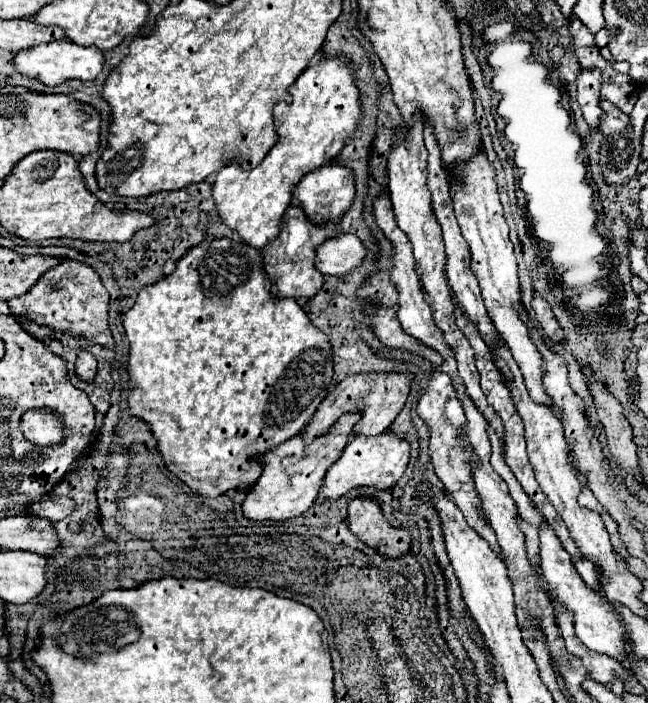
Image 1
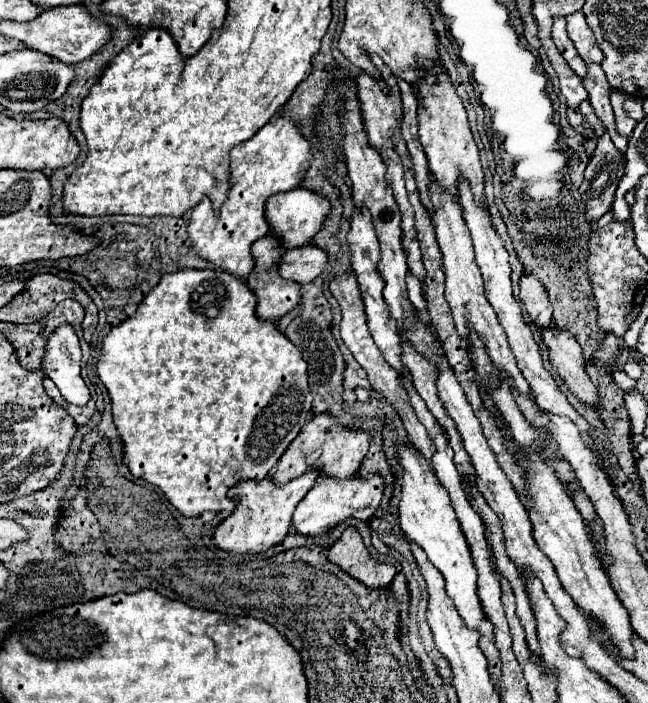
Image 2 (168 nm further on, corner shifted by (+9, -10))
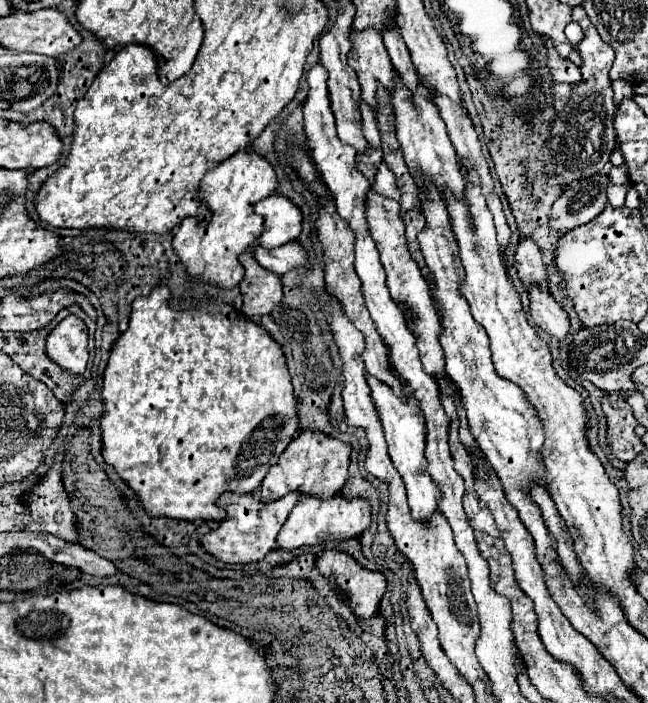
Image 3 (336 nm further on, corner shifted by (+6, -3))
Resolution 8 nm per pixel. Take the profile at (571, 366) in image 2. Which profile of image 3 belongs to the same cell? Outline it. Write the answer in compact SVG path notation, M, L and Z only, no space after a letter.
M529 287L529 299L531 299L531 317L535 325L543 333L555 339L565 339L569 333L569 315L565 309L559 307L559 303L551 297L549 291L543 291L541 287Z

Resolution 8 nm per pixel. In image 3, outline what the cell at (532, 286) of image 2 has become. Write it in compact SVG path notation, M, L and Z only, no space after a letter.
M521 239L519 247L515 251L515 267L519 273L519 279L523 281L525 287L529 285L541 285L541 289L547 289L549 277L545 273L543 261L541 261L541 253L539 247L535 245L533 239Z

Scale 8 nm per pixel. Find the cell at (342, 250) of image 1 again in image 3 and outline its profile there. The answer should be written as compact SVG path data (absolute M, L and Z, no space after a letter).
M297 241L275 247L275 249L265 249L261 245L253 245L253 251L255 251L255 259L259 261L259 265L277 275L283 275L295 267L309 263L309 253Z

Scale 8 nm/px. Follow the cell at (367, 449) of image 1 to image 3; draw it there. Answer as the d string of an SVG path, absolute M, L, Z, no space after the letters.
M341 493L319 499L319 497L301 497L299 503L289 513L283 529L277 535L277 547L281 549L295 549L303 545L317 545L329 539L349 539L361 535L371 523L371 503L363 497L347 499Z

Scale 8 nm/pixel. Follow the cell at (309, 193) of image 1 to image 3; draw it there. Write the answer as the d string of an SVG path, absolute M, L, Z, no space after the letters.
M269 195L255 205L255 213L265 217L265 231L259 243L265 247L285 245L295 241L303 229L303 213L285 195Z

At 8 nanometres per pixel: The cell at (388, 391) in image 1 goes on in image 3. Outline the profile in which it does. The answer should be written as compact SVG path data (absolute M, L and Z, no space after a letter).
M315 429L313 433L299 433L289 443L289 449L281 453L277 465L269 469L257 495L263 501L279 499L289 491L301 491L301 493L317 495L317 497L331 497L337 491L341 491L341 487L345 485L349 477L347 473L349 463L351 463L351 443L329 437L327 433L315 433Z

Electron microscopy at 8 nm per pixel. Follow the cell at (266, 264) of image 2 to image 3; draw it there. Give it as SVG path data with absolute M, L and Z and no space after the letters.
M245 249L239 257L241 265L245 267L245 277L239 283L243 295L243 315L245 317L263 317L269 315L281 303L283 285L281 277L261 269L257 259L253 257L253 249Z

